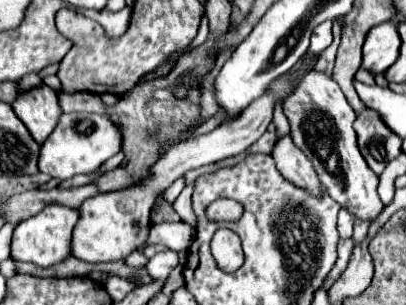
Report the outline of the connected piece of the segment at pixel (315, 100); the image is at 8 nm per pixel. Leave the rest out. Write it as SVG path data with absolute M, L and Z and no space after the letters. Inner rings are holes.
M311 71L299 83L295 93L283 101L283 109L289 119L291 137L293 137L295 145L311 159L311 163L319 175L319 181L323 183L327 193L353 215L357 215L361 219L369 219L369 221L375 219L379 215L379 211L383 209L383 203L377 195L379 177L367 167L367 163L357 147L355 129L353 129L355 111L347 103L339 85L331 77ZM331 155L337 155L337 165L333 165L333 163L329 165Z

